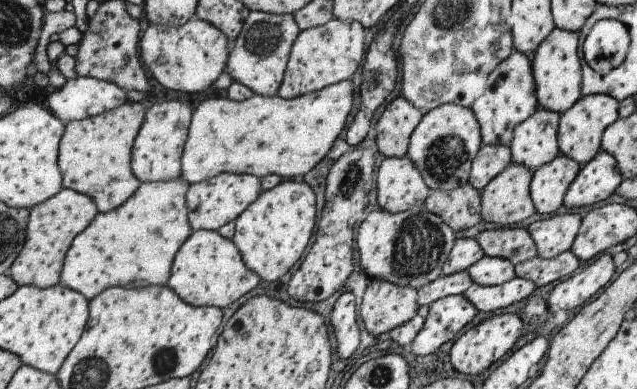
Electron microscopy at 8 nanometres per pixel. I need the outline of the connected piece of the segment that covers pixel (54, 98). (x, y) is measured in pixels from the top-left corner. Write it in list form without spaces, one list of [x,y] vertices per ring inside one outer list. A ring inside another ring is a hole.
[[[76,77],[67,79],[61,88],[53,90],[42,105],[67,124],[113,110],[123,103],[132,103],[125,93],[122,88],[106,80]]]

